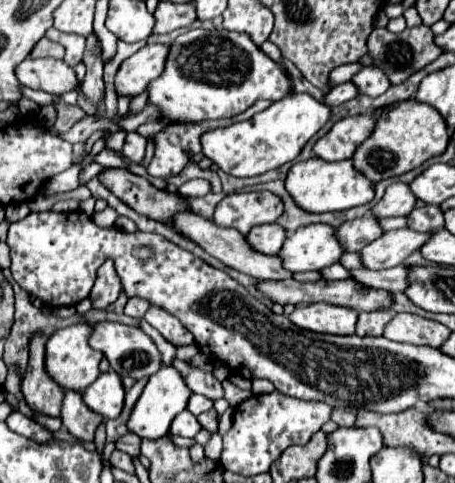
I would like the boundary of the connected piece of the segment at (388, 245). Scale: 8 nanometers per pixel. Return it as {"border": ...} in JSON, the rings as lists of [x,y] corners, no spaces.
{"border":[[[410,228],[384,232],[380,238],[360,250],[360,260],[368,270],[384,270],[400,266],[414,250],[418,250],[430,234],[418,234]]]}

